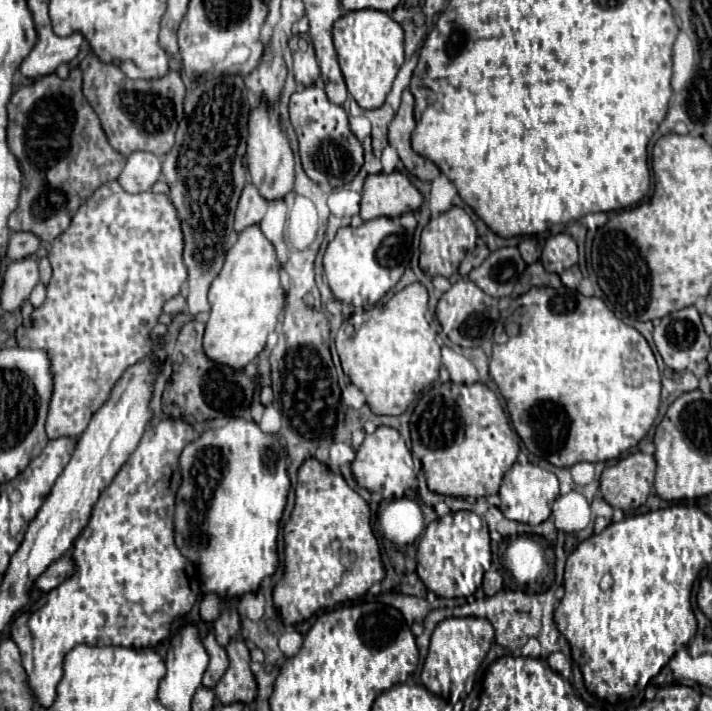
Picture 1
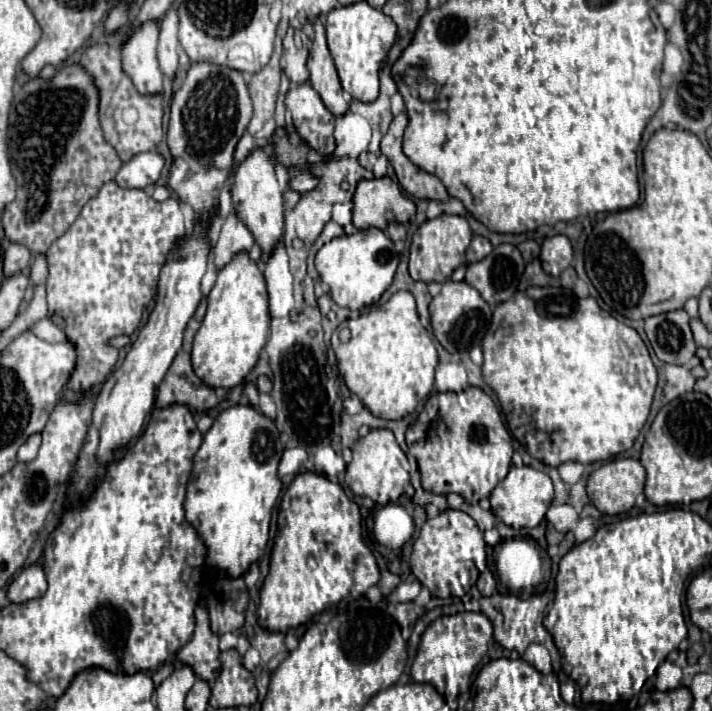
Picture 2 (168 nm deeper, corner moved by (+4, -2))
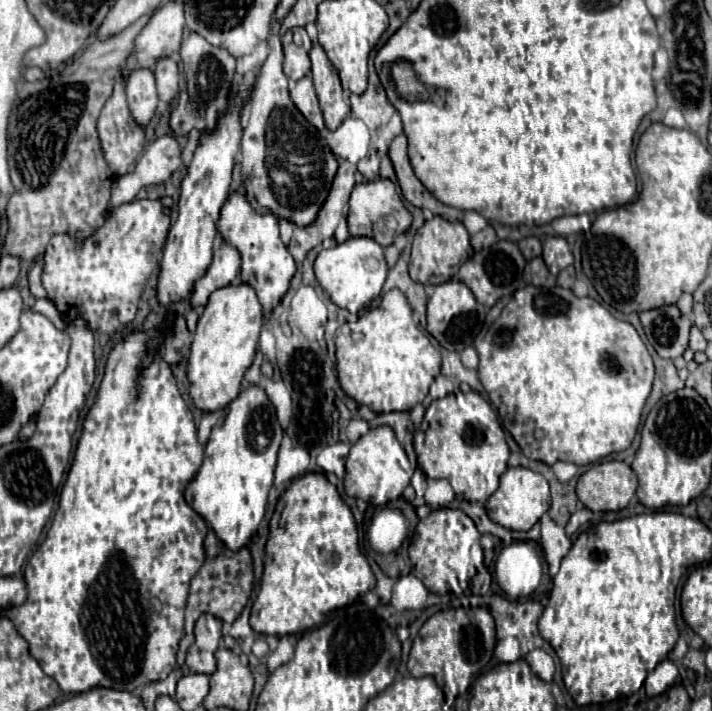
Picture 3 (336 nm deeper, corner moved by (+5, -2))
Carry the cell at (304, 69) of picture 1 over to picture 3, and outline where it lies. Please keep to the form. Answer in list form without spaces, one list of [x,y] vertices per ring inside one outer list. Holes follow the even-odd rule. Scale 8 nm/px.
[[[289,30],[281,36],[281,42],[285,52],[285,62],[283,62],[285,76],[291,80],[299,80],[307,76],[311,72],[311,60],[309,60],[311,40],[307,36],[301,40],[295,40],[295,32]]]

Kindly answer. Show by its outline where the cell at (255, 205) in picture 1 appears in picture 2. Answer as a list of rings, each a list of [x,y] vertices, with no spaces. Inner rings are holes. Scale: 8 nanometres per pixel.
[[[230,212],[226,222],[224,222],[224,226],[222,226],[218,244],[214,248],[216,268],[220,270],[222,266],[226,266],[232,260],[234,254],[238,254],[242,250],[248,252],[252,246],[254,246],[252,232],[248,230],[248,226],[234,212]]]

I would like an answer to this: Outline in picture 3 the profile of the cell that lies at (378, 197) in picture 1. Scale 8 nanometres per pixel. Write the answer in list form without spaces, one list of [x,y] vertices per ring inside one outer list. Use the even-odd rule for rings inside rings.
[[[377,178],[373,182],[363,182],[353,188],[351,200],[349,200],[347,224],[349,224],[351,236],[373,238],[375,242],[379,242],[385,248],[385,246],[393,244],[397,234],[407,232],[407,228],[411,226],[411,214],[407,212],[403,200],[399,198],[395,184],[387,178]]]

